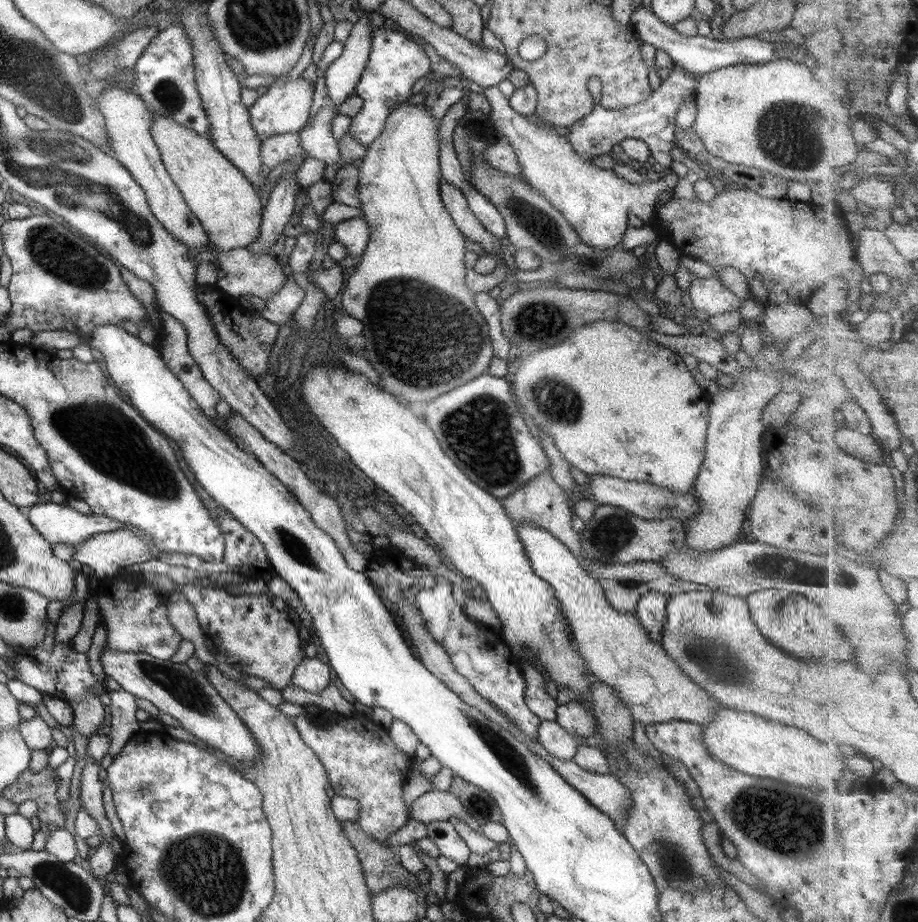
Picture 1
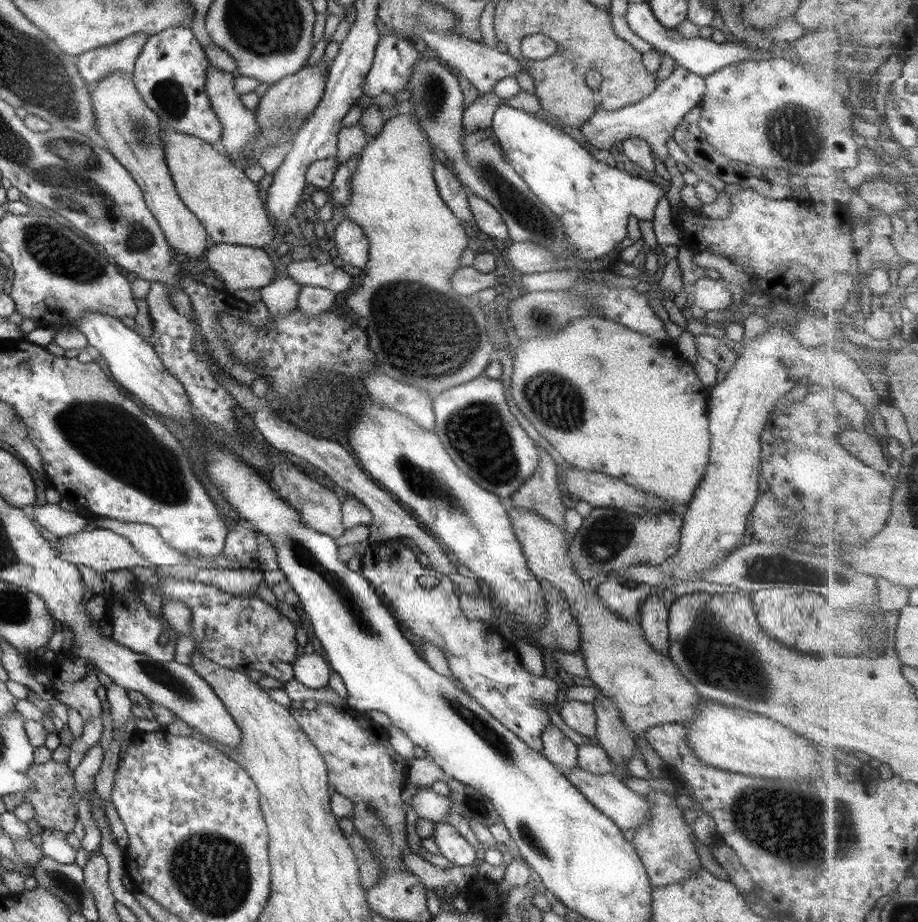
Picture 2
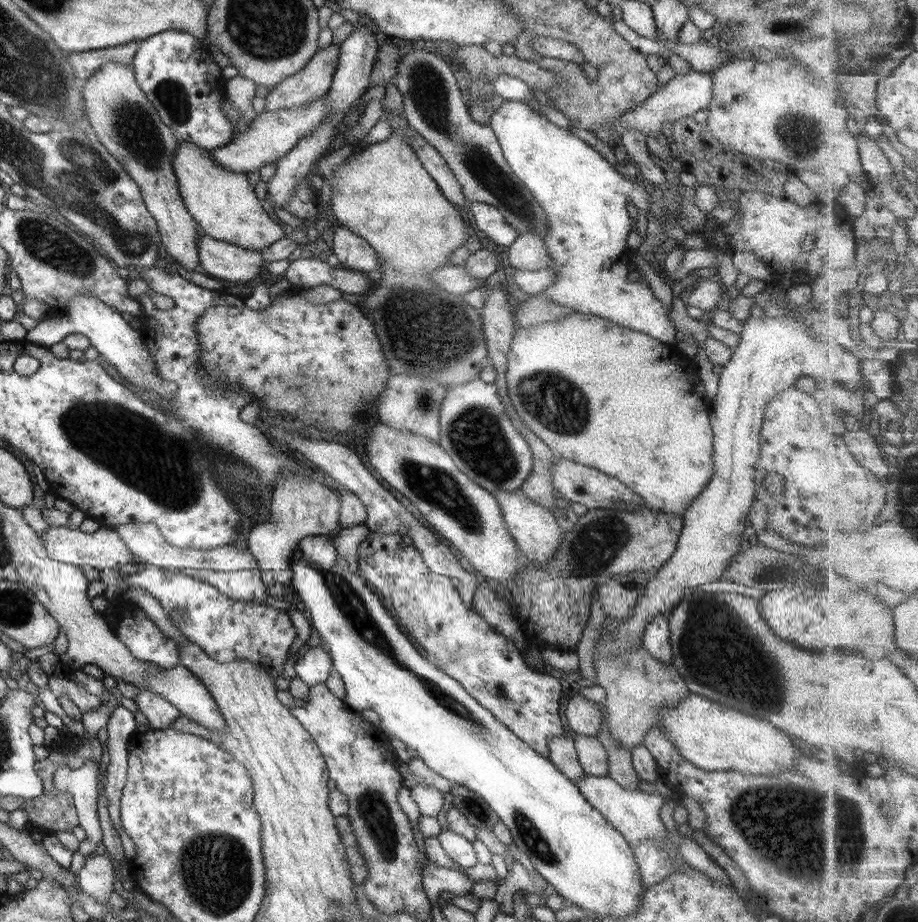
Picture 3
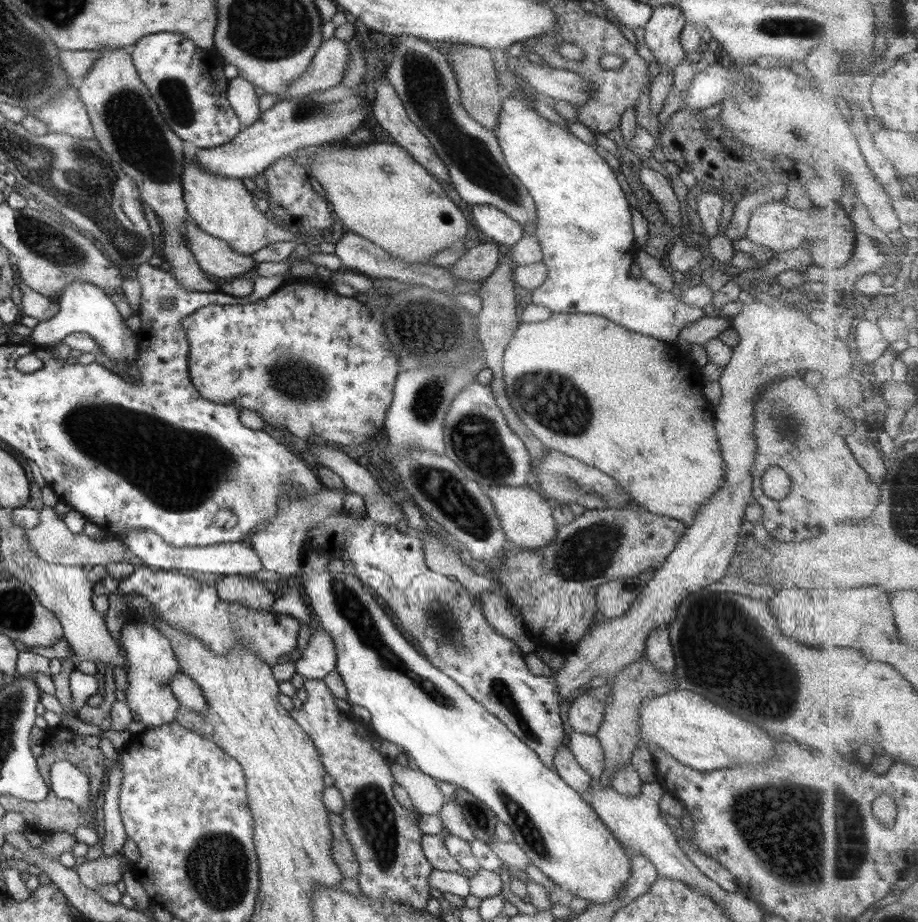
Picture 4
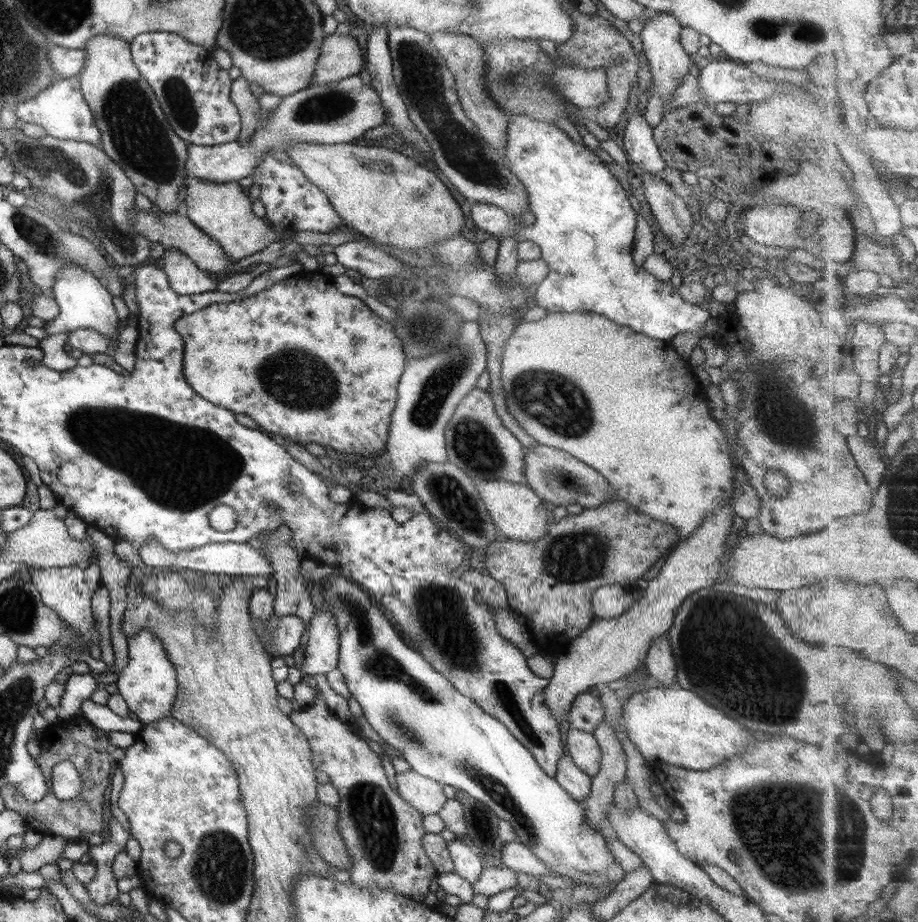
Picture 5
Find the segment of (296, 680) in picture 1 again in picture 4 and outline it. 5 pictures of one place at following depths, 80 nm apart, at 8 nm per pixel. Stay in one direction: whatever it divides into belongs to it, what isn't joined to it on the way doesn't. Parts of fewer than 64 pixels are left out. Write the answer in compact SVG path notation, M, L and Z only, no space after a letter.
M317 626L315 632L311 632L301 658L296 658L294 669L299 676L309 680L322 680L331 670L335 670L333 643L321 627Z

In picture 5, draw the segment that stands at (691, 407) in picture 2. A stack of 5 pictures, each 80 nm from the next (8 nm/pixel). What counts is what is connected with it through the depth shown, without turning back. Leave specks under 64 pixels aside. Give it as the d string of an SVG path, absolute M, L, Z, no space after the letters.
M547 312L537 322L522 322L518 320L511 336L504 343L501 358L500 381L502 382L507 410L519 423L519 426L531 438L534 438L537 444L567 452L577 460L584 462L587 466L594 468L612 486L615 486L613 492L617 494L617 498L625 502L625 504L629 504L637 513L645 514L651 520L657 520L657 522L673 526L677 530L677 538L680 539L674 546L683 539L689 538L696 528L699 528L703 518L711 516L711 510L723 506L730 499L734 471L730 462L728 441L718 422L713 420L711 414L709 414L710 408L706 401L705 390L701 389L694 379L691 366L688 364L688 361L675 353L669 342L655 340L642 334L635 334L630 328L619 326L612 320L591 312Z

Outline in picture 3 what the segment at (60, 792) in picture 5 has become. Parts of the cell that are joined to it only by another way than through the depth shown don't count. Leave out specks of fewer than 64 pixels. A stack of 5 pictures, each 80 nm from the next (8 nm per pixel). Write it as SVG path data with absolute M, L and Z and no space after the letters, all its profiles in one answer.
M87 759L75 769L68 768L65 763L59 764L52 779L53 789L69 792L73 798L78 826L85 831L85 839L78 846L78 852L84 857L93 852L101 842L101 829L96 813L98 774L98 762Z

